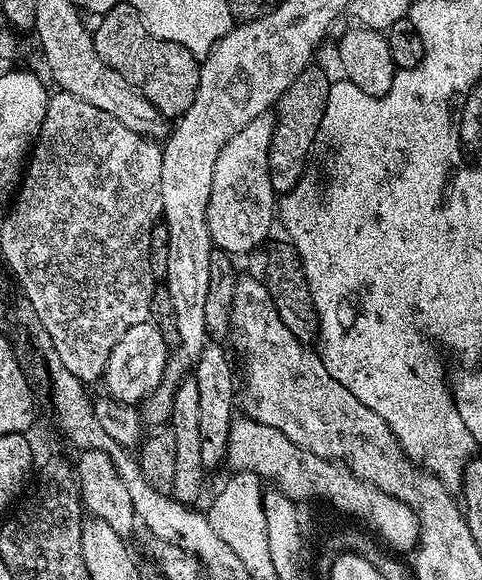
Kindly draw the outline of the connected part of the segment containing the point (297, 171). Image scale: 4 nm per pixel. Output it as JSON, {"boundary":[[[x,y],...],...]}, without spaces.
{"boundary":[[[309,65],[295,77],[293,84],[275,103],[276,131],[272,135],[268,150],[268,183],[271,192],[278,193],[277,196],[288,194],[305,178],[304,162],[307,161],[316,139],[318,143],[320,122],[332,84],[333,80],[328,79],[322,68]]]}

